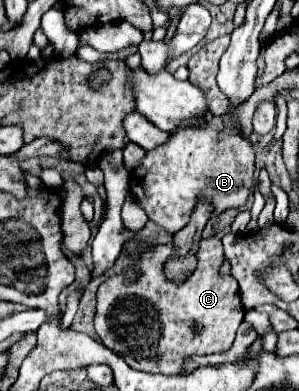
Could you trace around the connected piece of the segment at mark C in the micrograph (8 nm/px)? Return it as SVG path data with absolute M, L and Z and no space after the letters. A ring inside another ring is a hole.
M219 237L203 239L199 243L197 269L183 285L175 285L163 275L163 263L173 253L173 245L155 245L147 249L127 243L127 247L133 253L139 251L135 267L141 269L141 277L133 285L125 285L125 273L113 275L105 279L97 291L95 331L113 353L125 357L125 363L131 369L179 375L185 357L223 353L233 345L245 309L241 305L237 281L229 275L219 275L219 269L225 263Z

